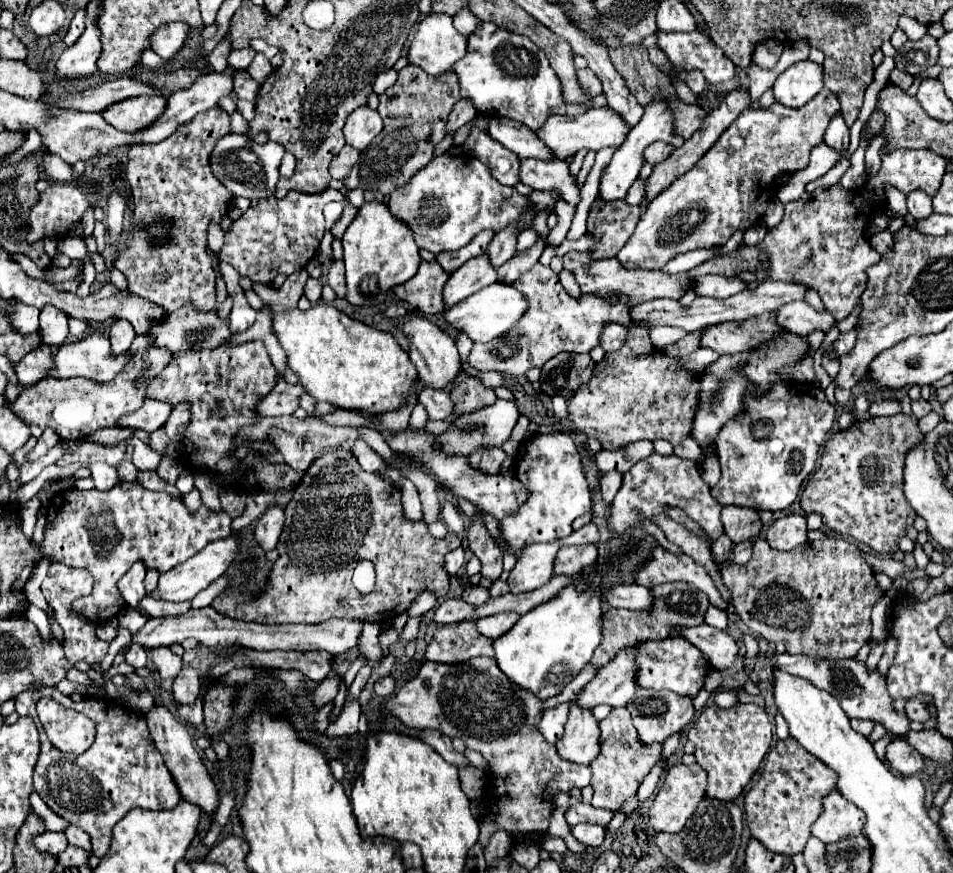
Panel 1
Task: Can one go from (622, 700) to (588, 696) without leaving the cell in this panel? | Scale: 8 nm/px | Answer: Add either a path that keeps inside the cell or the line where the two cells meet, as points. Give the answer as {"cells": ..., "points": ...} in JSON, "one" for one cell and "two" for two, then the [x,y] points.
{"cells":"one","points":[[605,699]]}

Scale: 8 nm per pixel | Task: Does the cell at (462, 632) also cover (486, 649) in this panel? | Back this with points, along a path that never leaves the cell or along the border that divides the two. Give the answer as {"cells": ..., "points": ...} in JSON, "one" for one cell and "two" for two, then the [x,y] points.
{"cells":"one","points":[[474,641]]}

